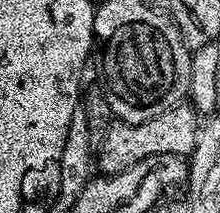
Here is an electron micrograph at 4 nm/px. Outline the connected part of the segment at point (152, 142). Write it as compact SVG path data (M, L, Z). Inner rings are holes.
M191 103L175 104L170 110L162 110L154 118L141 124L114 122L106 130L106 138L98 144L98 168L103 175L113 176L122 170L130 170L138 162L158 154L178 154L191 157L195 150L198 133L198 112Z

